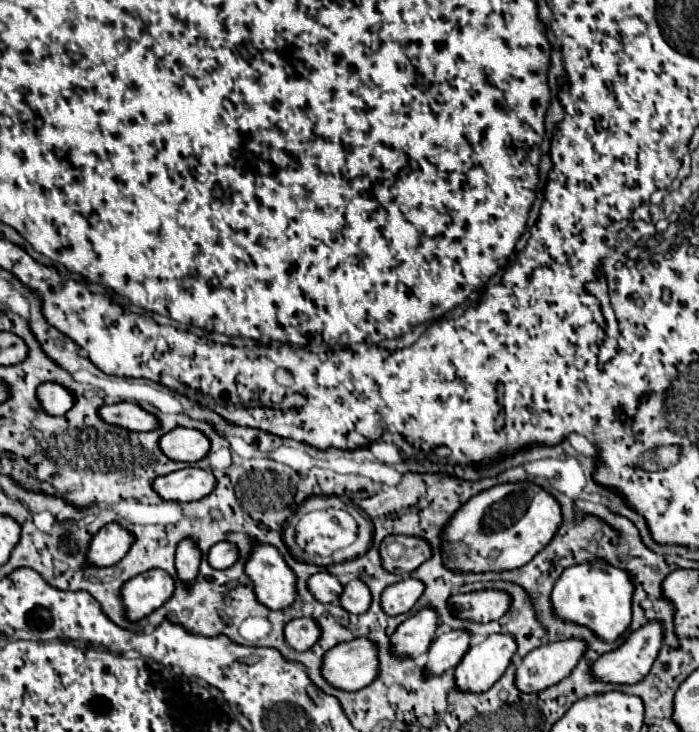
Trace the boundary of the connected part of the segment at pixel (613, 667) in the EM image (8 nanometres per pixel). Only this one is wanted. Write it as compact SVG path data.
M650 620L642 628L632 632L620 648L602 654L596 660L596 664L592 666L592 672L596 672L598 680L608 680L608 682L614 682L614 684L634 684L634 682L640 682L650 672L654 660L658 658L662 642L664 642L662 622L660 620Z

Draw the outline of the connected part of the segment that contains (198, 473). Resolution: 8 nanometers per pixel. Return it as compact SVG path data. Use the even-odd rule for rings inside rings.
M184 468L156 478L152 486L164 500L184 504L206 498L216 488L216 476L210 470Z

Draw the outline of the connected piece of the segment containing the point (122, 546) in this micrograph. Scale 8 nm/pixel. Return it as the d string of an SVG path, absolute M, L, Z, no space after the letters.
M110 522L100 532L92 538L92 548L88 552L88 562L90 564L100 564L102 566L112 566L120 562L128 550L134 544L134 534L126 528L122 528L118 522Z

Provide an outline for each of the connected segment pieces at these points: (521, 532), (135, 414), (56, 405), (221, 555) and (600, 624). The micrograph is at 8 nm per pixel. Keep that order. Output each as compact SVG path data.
M534 482L496 484L476 494L444 528L444 564L462 572L514 570L528 564L562 526L558 500Z
M134 402L102 406L100 416L104 416L104 420L108 420L108 424L116 424L116 426L136 430L136 432L150 432L150 430L160 428L160 420L152 412L144 410L142 406L138 406Z
M58 382L40 384L38 396L40 396L40 402L44 404L44 410L52 416L62 416L76 404L76 394Z
M218 542L210 548L208 562L216 570L226 570L238 562L238 548L232 542Z
M594 558L584 564L568 566L562 572L552 590L552 606L556 616L590 626L602 640L614 642L630 626L634 590L636 584L628 570L610 566L602 558Z

